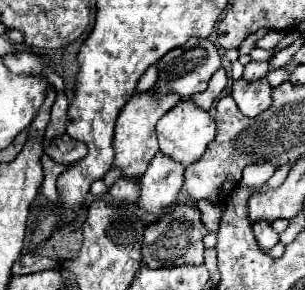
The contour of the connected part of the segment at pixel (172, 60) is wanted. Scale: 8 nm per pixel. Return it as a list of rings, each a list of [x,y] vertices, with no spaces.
[[[192,37],[188,39],[188,43],[168,51],[168,55],[164,55],[156,65],[158,65],[158,79],[156,79],[156,85],[152,87],[154,95],[164,97],[168,93],[178,93],[180,97],[188,99],[190,95],[200,93],[208,87],[210,77],[220,69],[220,55],[210,39]]]

